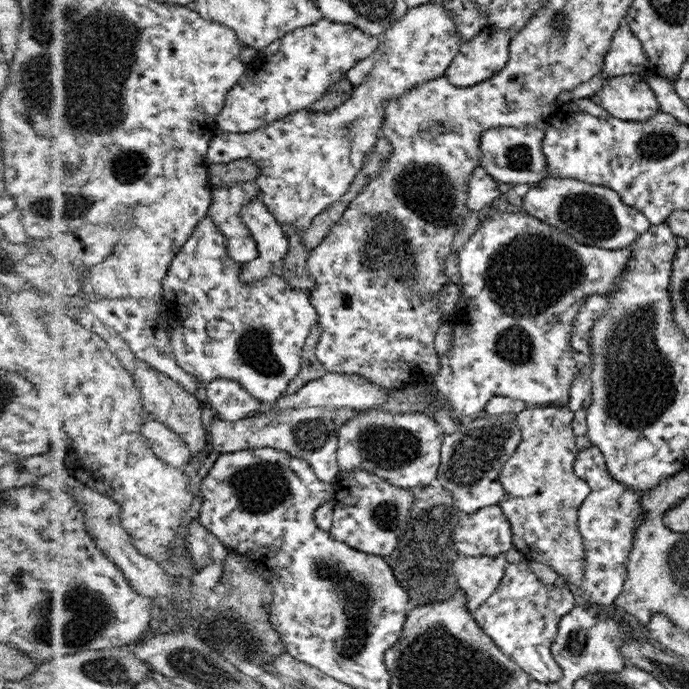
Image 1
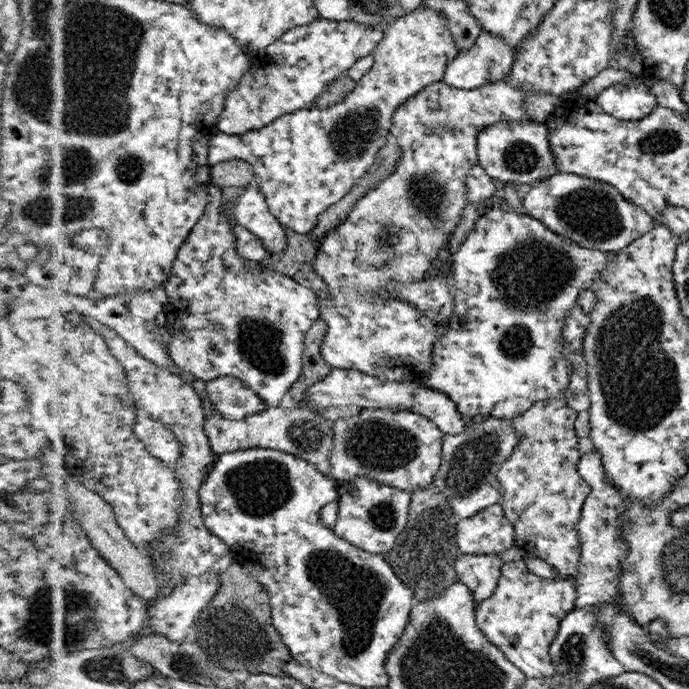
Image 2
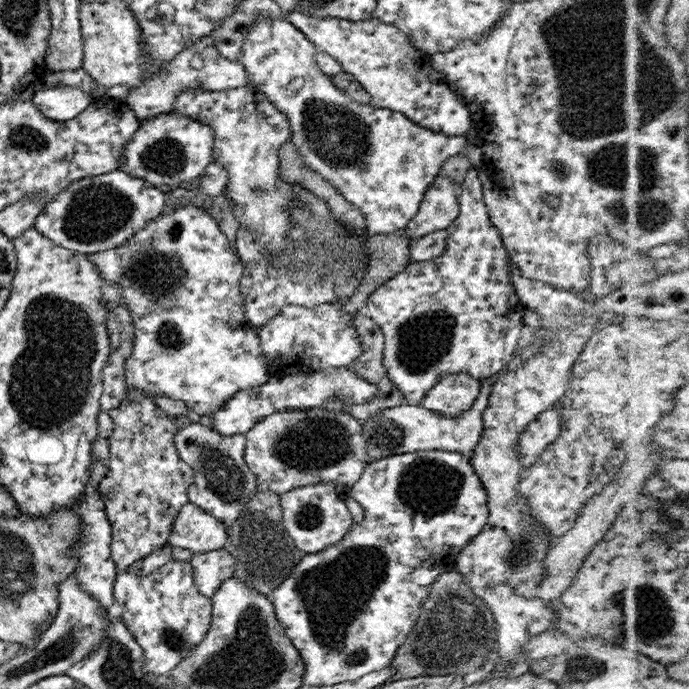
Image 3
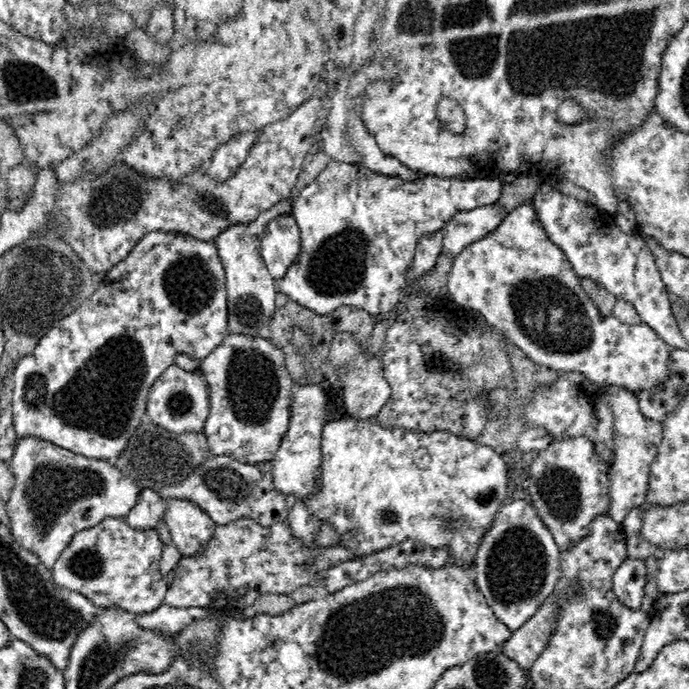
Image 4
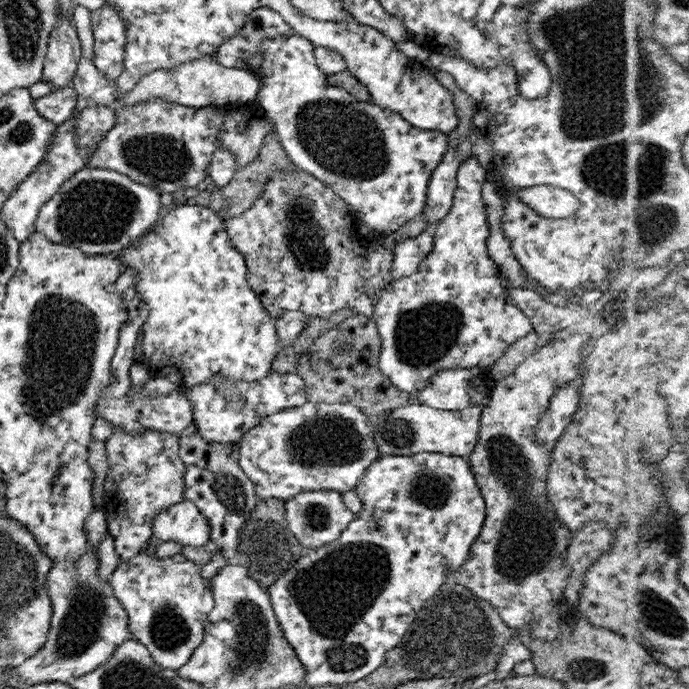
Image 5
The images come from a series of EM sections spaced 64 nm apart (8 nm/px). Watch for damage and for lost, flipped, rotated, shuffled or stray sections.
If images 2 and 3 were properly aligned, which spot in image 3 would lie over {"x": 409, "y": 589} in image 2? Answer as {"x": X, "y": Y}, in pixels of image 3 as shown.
{"x": 279, "y": 589}

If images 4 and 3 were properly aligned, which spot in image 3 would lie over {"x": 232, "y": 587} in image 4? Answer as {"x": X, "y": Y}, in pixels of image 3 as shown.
{"x": 123, "y": 496}

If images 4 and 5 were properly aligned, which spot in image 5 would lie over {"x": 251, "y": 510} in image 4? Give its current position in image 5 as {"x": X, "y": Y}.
{"x": 196, "y": 464}

